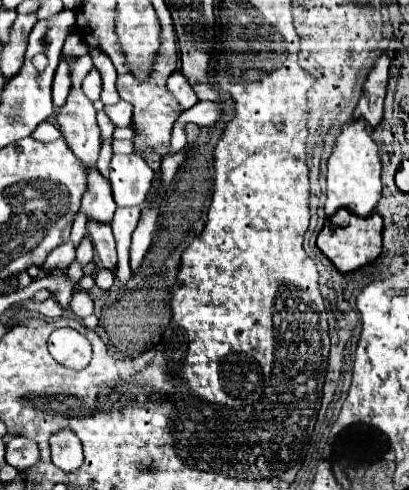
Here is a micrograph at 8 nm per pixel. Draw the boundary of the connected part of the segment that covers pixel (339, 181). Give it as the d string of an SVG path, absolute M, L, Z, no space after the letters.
M352 120L342 128L342 134L336 140L336 146L332 150L332 156L328 158L328 188L326 188L326 216L336 214L340 208L352 210L352 214L366 218L374 212L382 184L380 184L380 156L378 146L370 138L370 132L366 128L364 120Z

